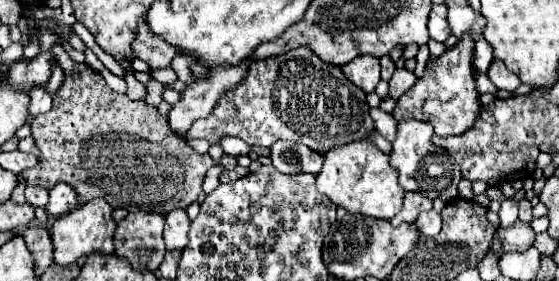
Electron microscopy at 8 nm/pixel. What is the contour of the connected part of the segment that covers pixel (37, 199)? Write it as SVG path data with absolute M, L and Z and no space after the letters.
M28 186L28 188L26 188L26 202L28 202L30 206L40 206L40 208L44 208L46 202L48 202L48 190L38 188L38 186Z

